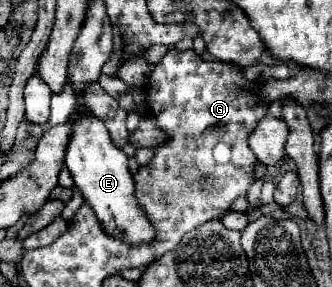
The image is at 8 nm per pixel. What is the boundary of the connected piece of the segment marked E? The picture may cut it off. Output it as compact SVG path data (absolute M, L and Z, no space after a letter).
M65 84L65 88L59 94L53 94L51 118L43 128L49 130L69 120L73 124L73 132L65 152L65 166L71 172L75 186L83 194L85 202L89 202L89 206L93 208L103 230L109 232L113 238L127 238L131 246L139 246L143 242L151 244L155 240L155 230L149 216L145 214L145 208L141 208L141 204L135 200L133 176L127 168L125 152L113 146L109 132L101 120L97 120L87 110L77 112L77 96L71 90L71 86Z

